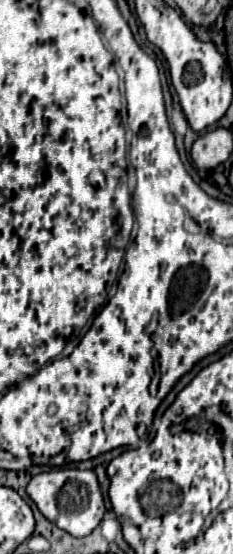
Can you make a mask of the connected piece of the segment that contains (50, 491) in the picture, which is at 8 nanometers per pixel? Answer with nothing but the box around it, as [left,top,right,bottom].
[26,468,104,538]

